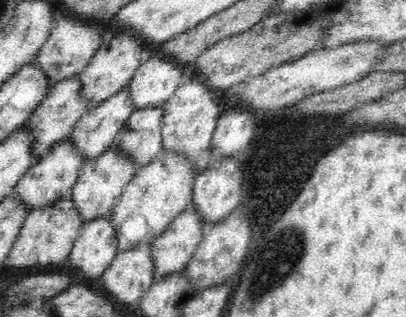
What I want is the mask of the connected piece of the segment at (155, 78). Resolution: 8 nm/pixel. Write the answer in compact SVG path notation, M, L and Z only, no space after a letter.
M153 53L146 63L140 65L130 82L134 109L163 107L181 85L184 68L173 59Z

